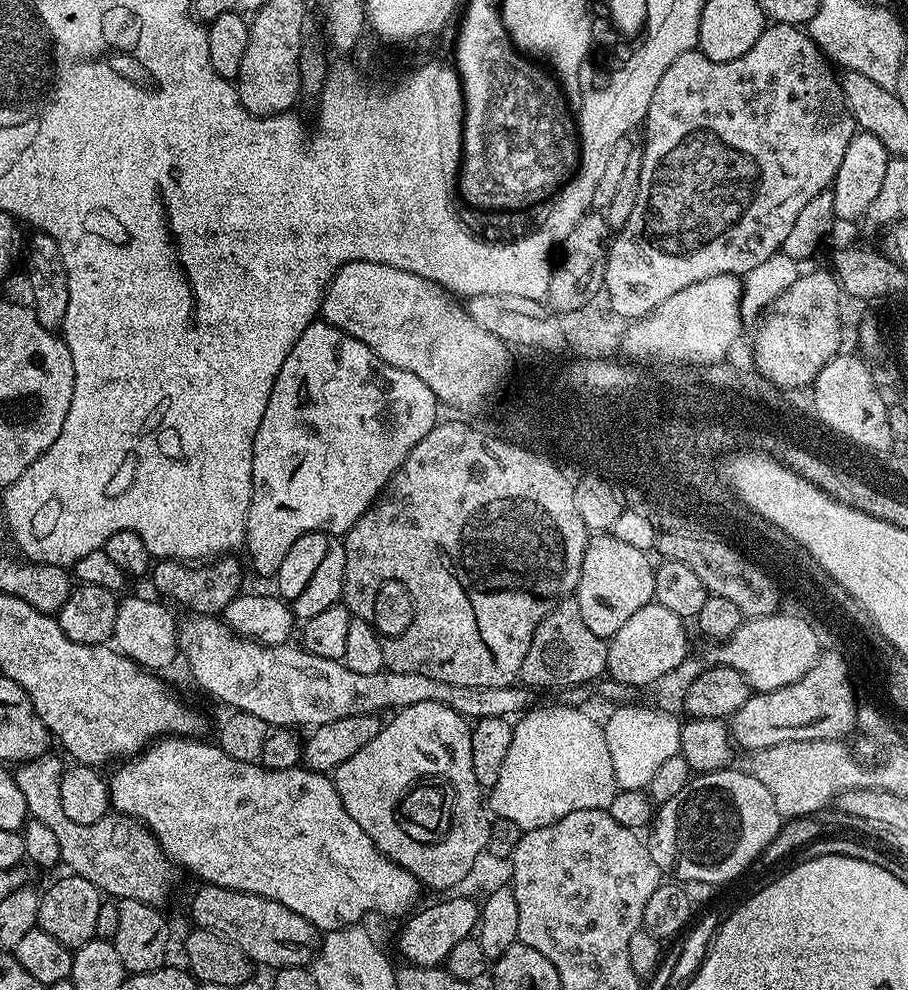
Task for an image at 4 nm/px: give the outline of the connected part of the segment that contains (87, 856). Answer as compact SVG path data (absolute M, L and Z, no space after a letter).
M52 755L21 763L14 775L22 798L26 798L29 817L40 820L53 832L63 867L86 878L105 897L164 906L172 892L174 865L152 831L134 817L119 814L106 815L93 824L70 822L62 811L62 767L59 758Z

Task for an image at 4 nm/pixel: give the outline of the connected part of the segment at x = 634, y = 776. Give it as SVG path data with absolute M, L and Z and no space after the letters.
M628 702L623 706L616 706L608 716L608 721L603 721L604 737L606 738L606 750L610 750L610 762L614 766L614 778L616 787L620 790L647 789L650 778L666 763L669 758L680 755L680 725L678 718L672 712L664 708L647 708L644 704Z

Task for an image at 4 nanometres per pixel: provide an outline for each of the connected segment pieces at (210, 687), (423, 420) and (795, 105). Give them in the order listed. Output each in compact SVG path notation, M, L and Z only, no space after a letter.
M192 614L187 618L189 620L185 624L183 621L179 625L178 639L182 660L188 663L193 678L214 699L229 704L227 706L229 709L255 714L258 718L262 718L262 722L276 728L308 730L330 722L338 722L338 718L380 714L383 708L399 710L414 706L418 702L438 702L442 706L450 706L450 710L472 722L499 716L516 718L529 707L529 689L519 683L510 686L450 686L448 682L438 682L434 678L426 678L424 674L406 674L387 670L378 674L354 674L354 670L347 668L341 661L318 658L304 651L303 647L292 648L291 643L269 646L258 644L255 640L245 640L244 637L235 635L223 619L216 616Z
M317 318L310 326L306 326L302 338L294 342L286 362L282 362L282 370L278 370L274 390L270 390L270 402L266 402L266 414L262 414L262 426L258 426L258 434L254 438L252 497L244 535L246 553L248 552L248 560L252 563L253 570L260 576L275 577L282 561L286 559L286 554L290 554L290 546L294 546L298 538L311 532L347 534L354 522L358 522L358 518L362 518L362 514L366 514L366 510L376 503L392 475L400 469L402 462L410 454L410 450L414 450L414 446L418 446L418 442L422 442L422 438L426 438L426 434L430 434L432 427L438 423L436 408L438 409L438 401L435 394L430 390L430 386L426 386L426 382L422 382L422 378L418 378L418 374L410 374L406 370L398 370L398 366L382 362L382 358L378 358L378 354L374 354L374 350L366 346L366 342L349 336L323 318Z
M769 23L764 33L742 54L742 58L734 58L730 62L714 62L693 50L674 58L670 62L670 70L662 74L662 82L654 90L654 98L650 98L648 113L644 116L642 132L648 137L642 145L642 170L638 186L638 202L634 202L634 210L624 228L615 233L608 248L608 265L604 275L604 290L609 294L608 307L619 319L631 322L648 316L662 302L680 290L694 286L715 276L739 276L754 270L772 255L779 253L784 247L794 222L798 222L798 214L802 214L806 202L815 198L819 192L829 191L836 179L838 166L842 162L842 154L846 154L846 146L850 146L854 135L854 121L848 109L844 107L844 98L840 90L837 73L832 73L833 65L826 59L824 52L808 35L795 24Z

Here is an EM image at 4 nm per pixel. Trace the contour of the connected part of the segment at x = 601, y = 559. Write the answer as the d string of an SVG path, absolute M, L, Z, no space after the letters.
M596 534L589 539L588 549L582 558L582 574L578 578L574 599L582 610L586 626L590 626L593 634L612 637L615 632L622 630L623 624L633 614L642 610L642 606L653 603L656 574L654 564L648 558L648 552L626 546L626 542L611 534Z

